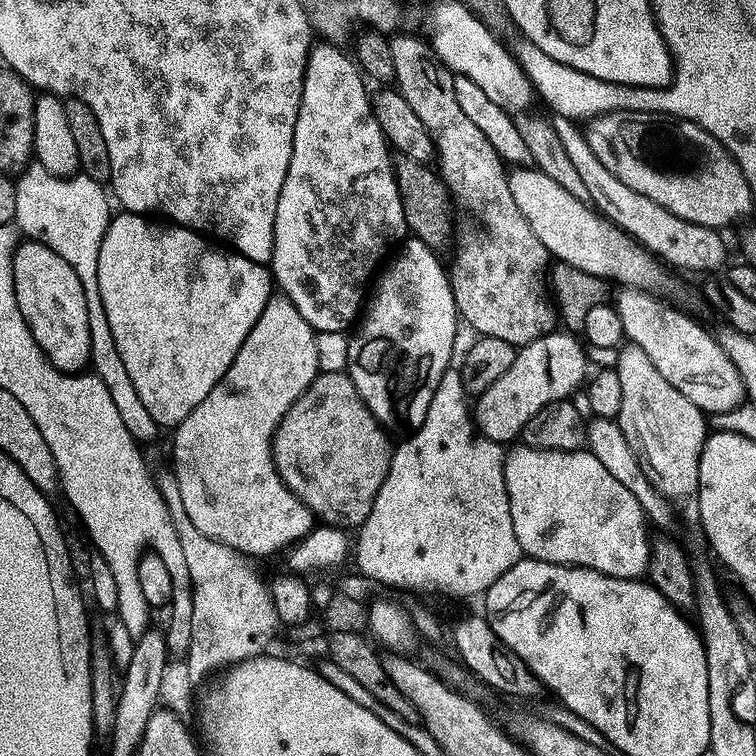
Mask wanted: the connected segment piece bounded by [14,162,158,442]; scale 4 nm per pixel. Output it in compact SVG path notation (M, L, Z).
M29 163L16 180L16 219L17 229L24 232L29 241L45 244L54 254L66 258L78 274L82 282L82 290L86 294L86 310L90 314L90 361L91 371L110 390L110 398L122 417L122 426L130 430L130 434L138 442L152 440L158 433L158 426L146 406L138 399L138 390L134 390L134 382L130 382L130 374L126 374L126 366L122 363L122 354L118 354L118 346L114 346L114 334L110 334L110 322L106 322L106 310L102 310L102 298L98 294L98 250L102 246L102 238L108 229L110 196L105 185L94 182L89 176L55 176L40 164Z

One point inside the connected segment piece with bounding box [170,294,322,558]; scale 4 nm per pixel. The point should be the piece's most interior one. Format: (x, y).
(222, 451)

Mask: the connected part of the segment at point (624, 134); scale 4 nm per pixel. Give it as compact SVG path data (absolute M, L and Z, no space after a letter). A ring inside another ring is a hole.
M607 112L587 121L582 133L594 152L594 158L598 158L598 162L602 162L602 166L606 166L606 170L618 178L618 182L630 186L630 190L638 194L646 194L650 202L658 202L658 206L670 210L670 214L686 222L694 222L703 228L724 230L727 224L740 219L743 221L748 218L743 216L752 212L754 197L748 190L744 175L740 173L740 167L709 132L694 122L655 112Z

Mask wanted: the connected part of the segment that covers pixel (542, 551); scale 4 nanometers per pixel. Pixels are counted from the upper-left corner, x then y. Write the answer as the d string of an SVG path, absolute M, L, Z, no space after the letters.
M523 442L517 443L504 453L504 485L510 502L510 518L514 518L514 538L518 538L518 546L525 557L598 570L607 576L627 580L643 577L647 573L649 521L642 506L638 506L638 498L634 498L622 482L617 482L607 472L606 466L594 458L594 454L587 450L538 450Z

